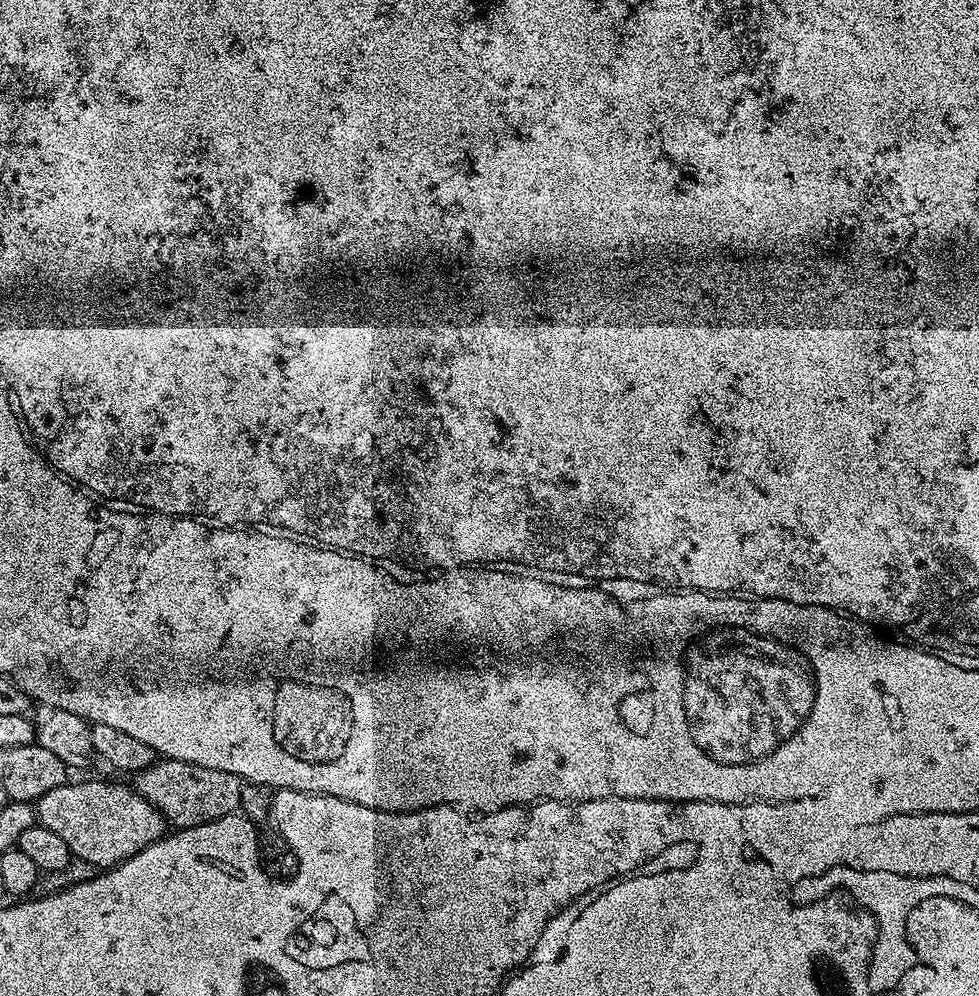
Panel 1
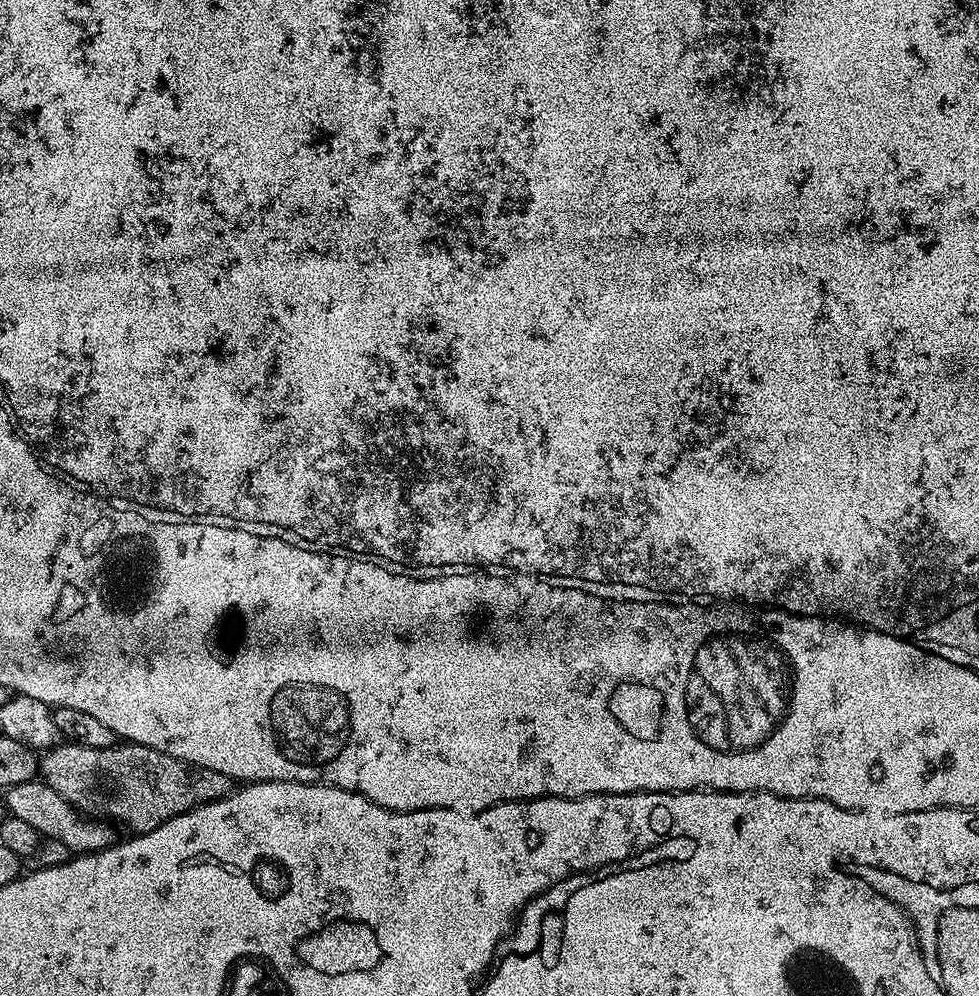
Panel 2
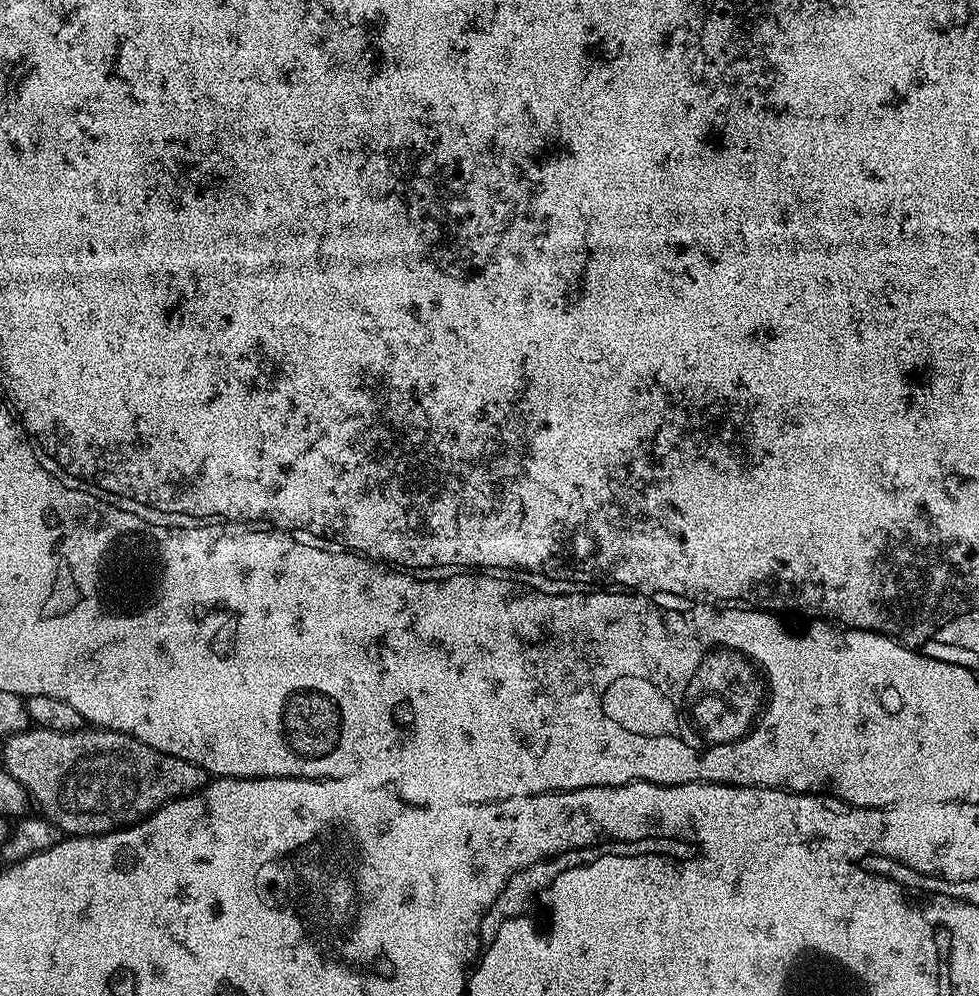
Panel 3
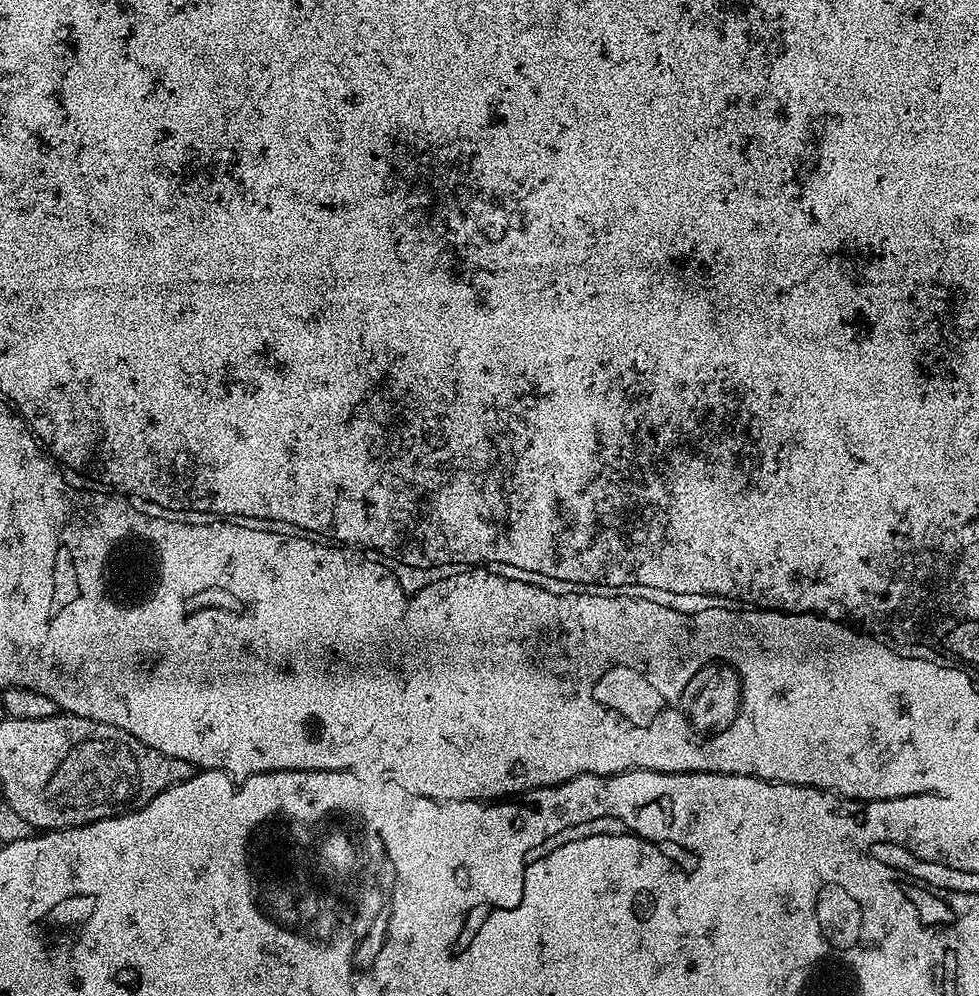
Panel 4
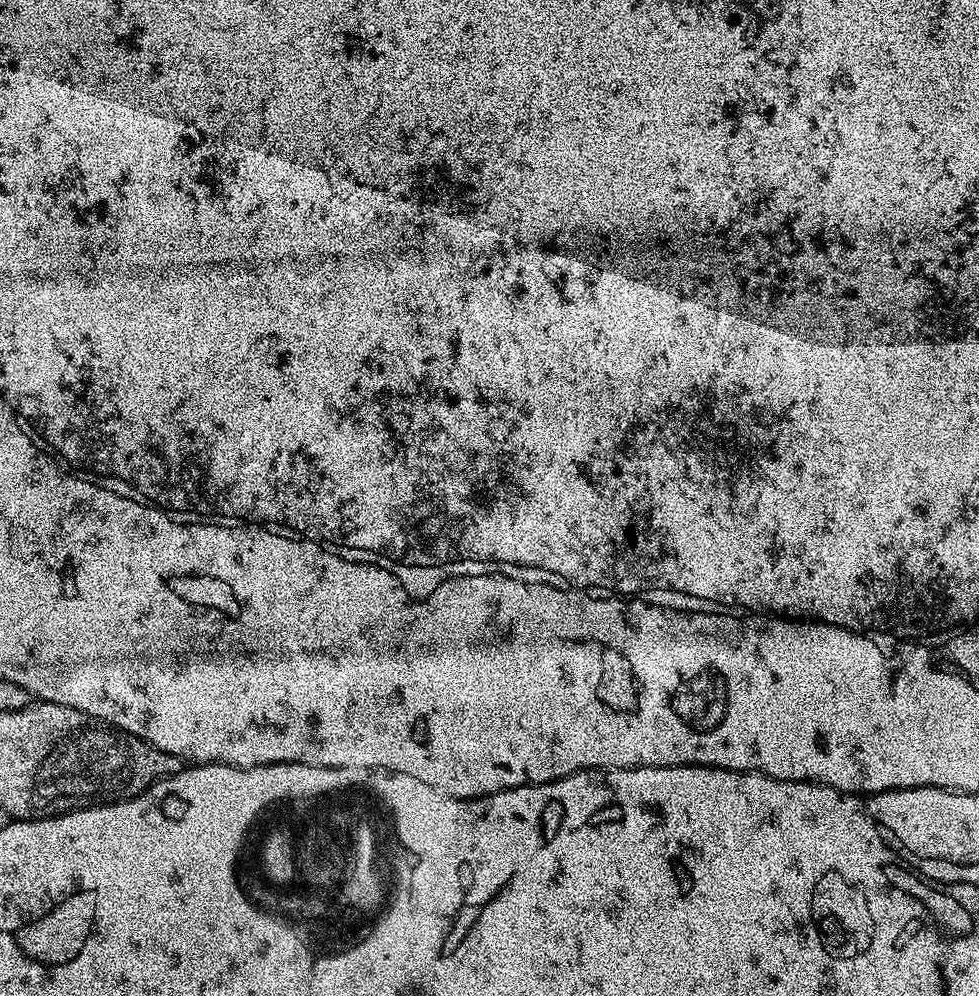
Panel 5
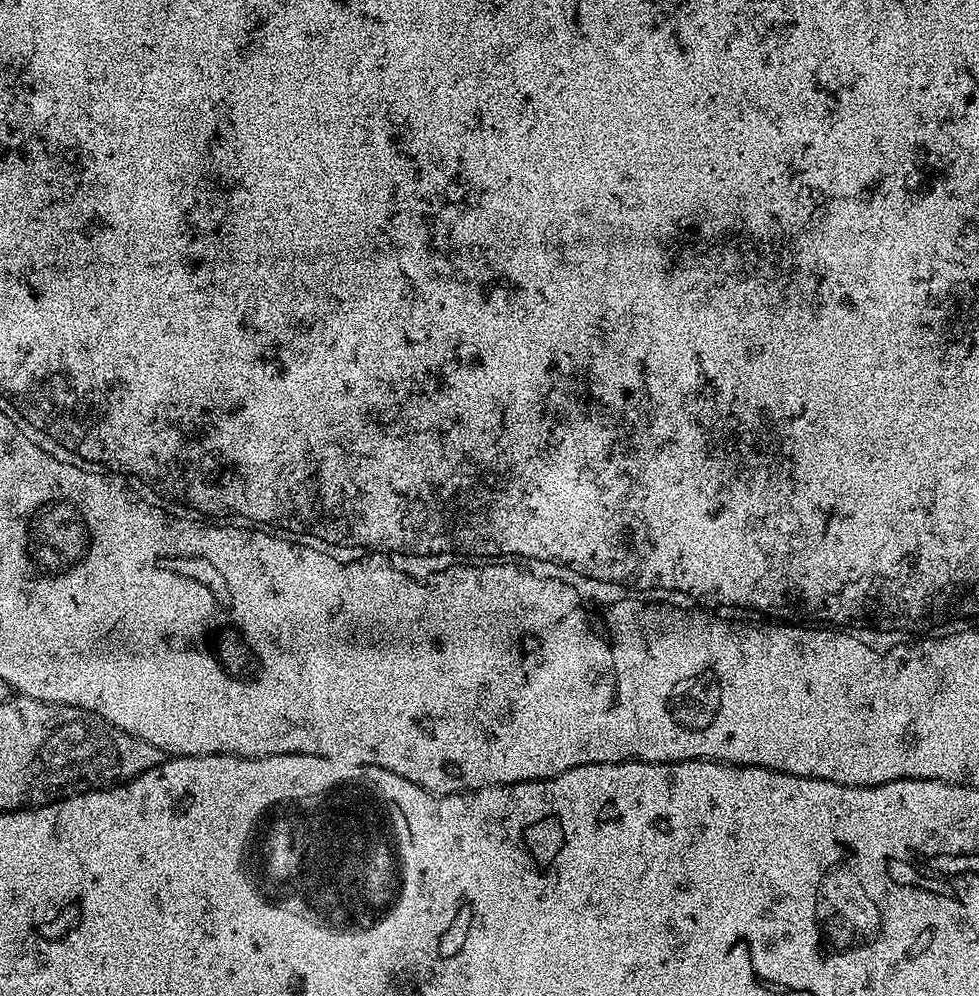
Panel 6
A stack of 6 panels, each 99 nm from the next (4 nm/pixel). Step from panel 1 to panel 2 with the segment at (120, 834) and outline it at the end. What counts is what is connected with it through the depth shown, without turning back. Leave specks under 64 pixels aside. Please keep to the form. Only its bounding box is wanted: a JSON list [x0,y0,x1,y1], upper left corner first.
[7,778,114,854]

